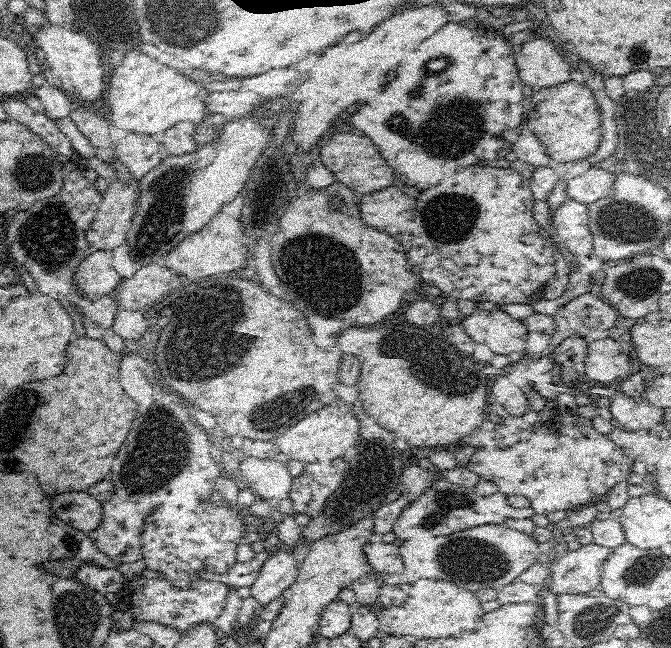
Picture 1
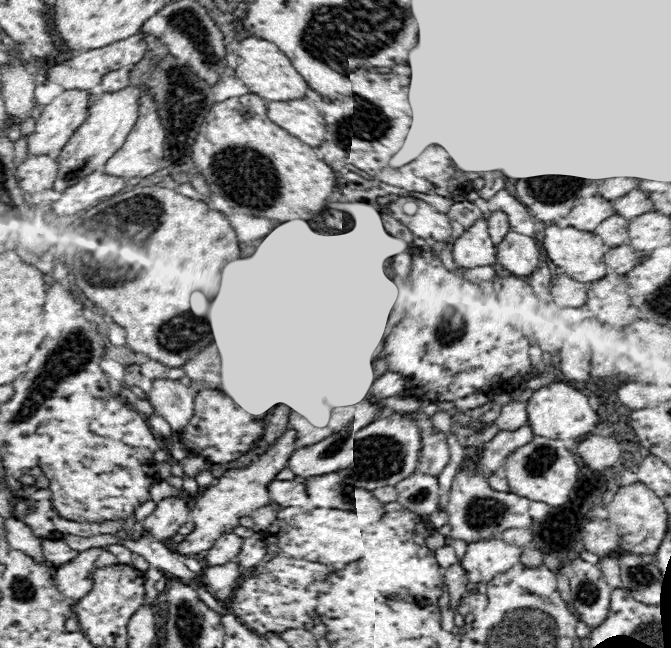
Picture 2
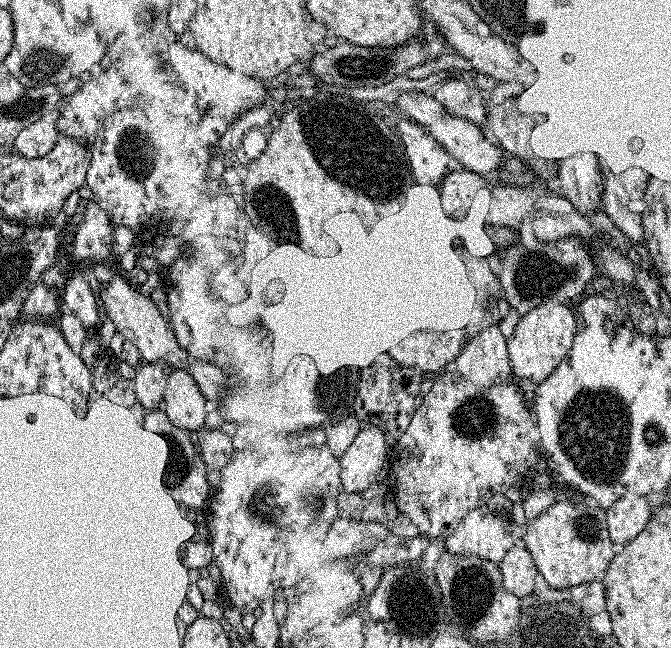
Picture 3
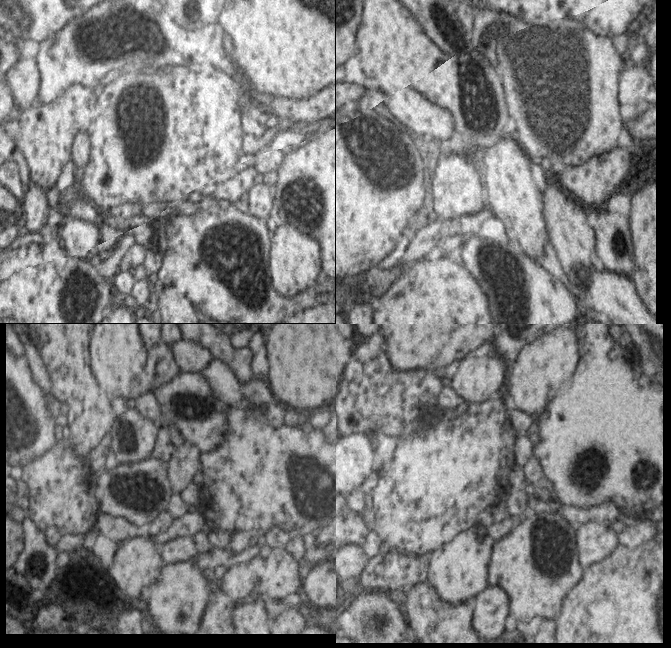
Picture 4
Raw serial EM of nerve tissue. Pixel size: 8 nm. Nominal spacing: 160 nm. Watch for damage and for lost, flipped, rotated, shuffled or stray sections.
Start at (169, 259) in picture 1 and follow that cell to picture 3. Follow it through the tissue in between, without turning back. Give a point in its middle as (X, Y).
(463, 199)

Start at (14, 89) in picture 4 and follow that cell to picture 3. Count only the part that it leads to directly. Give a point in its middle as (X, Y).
(38, 139)

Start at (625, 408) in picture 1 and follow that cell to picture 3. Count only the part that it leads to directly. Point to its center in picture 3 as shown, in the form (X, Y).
(304, 613)

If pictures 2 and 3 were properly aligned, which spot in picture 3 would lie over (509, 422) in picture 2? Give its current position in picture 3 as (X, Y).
(190, 594)

